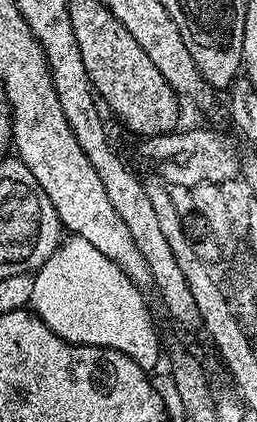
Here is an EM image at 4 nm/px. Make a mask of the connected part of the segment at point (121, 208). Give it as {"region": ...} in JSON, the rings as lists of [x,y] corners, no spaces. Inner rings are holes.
{"region":[[[131,168],[125,172],[125,176],[99,176],[103,182],[103,190],[107,190],[107,198],[111,198],[111,206],[123,218],[131,238],[135,238],[135,246],[139,246],[139,252],[143,258],[147,258],[147,266],[152,272],[153,284],[161,290],[161,298],[169,307],[170,316],[178,320],[183,327],[189,328],[193,323],[201,320],[199,310],[195,306],[195,297],[191,294],[191,286],[187,278],[183,278],[183,270],[179,270],[179,262],[171,252],[171,246],[167,246],[167,238],[159,227],[159,217],[151,206],[153,197],[147,194],[145,184],[137,181],[138,173]]]}

